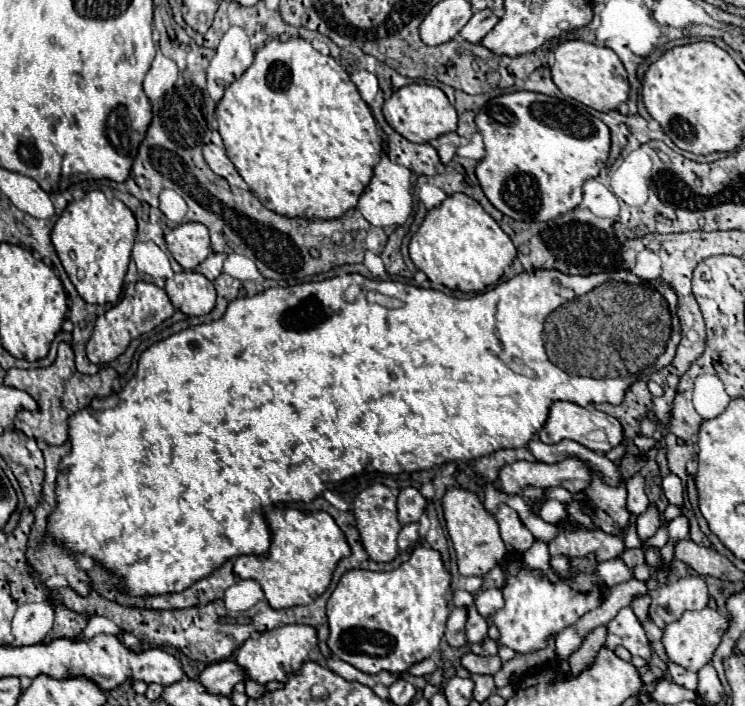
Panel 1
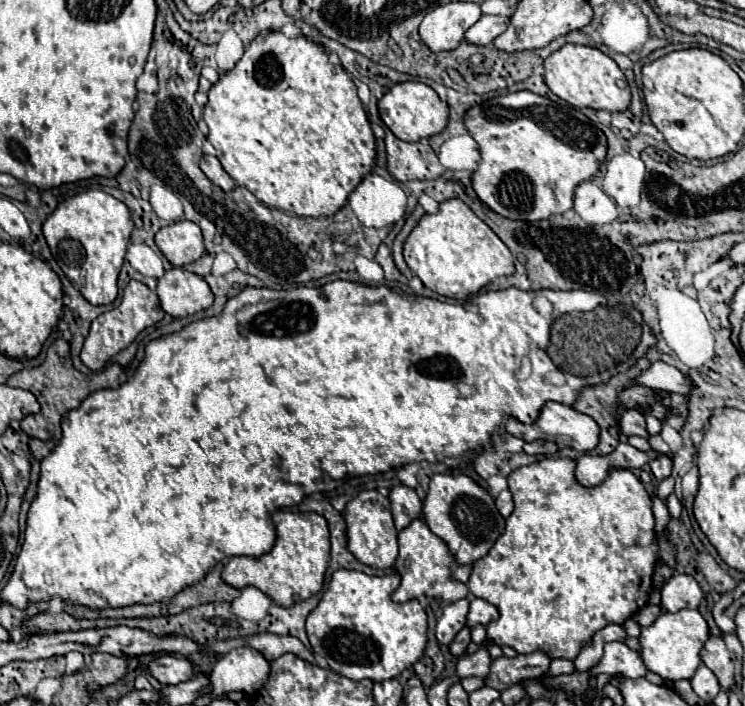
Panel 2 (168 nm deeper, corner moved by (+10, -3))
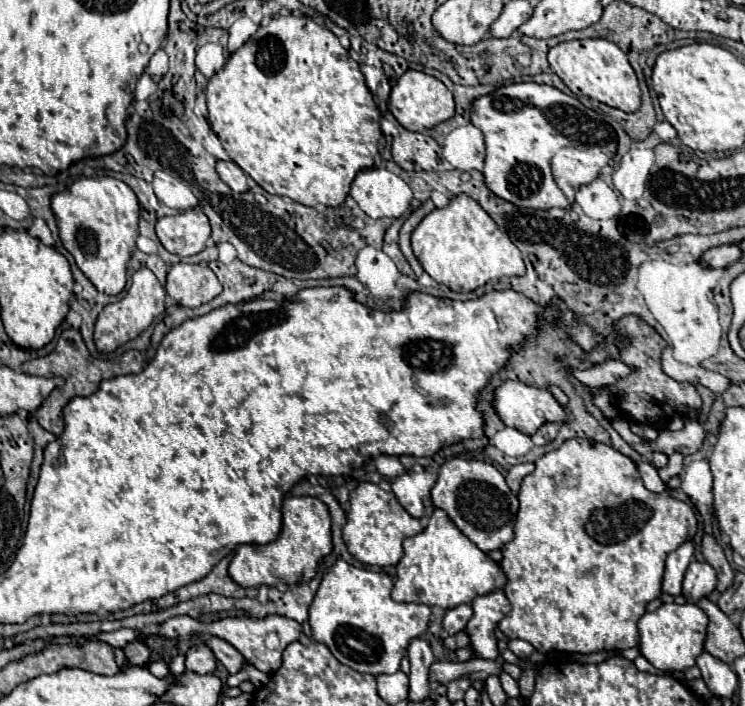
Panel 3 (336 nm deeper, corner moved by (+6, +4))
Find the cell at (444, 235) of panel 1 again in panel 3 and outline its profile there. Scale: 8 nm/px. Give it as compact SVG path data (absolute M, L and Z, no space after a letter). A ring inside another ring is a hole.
M466 194L454 196L446 208L432 210L412 232L412 250L422 268L454 292L474 292L502 276L524 276L526 266L510 236Z

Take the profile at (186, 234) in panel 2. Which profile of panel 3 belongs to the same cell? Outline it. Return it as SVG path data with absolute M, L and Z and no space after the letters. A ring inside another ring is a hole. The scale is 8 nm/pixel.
M200 208L184 210L174 216L158 218L156 236L168 252L176 256L194 256L206 248L210 222Z

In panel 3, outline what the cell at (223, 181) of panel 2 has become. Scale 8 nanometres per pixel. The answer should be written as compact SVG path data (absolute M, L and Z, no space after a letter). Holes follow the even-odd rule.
M218 162L216 164L216 170L218 170L218 176L234 190L234 192L248 192L248 176L246 172L234 164L234 162Z

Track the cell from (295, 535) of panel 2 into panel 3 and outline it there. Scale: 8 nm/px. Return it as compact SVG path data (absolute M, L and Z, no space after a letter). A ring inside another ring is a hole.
M286 496L282 502L282 532L280 536L264 546L256 544L242 544L238 552L234 554L230 562L230 576L236 584L242 588L258 588L262 584L266 586L278 586L278 584L298 584L298 582L308 582L316 576L316 570L322 562L324 556L332 552L332 534L330 534L330 514L328 508L322 500L314 496Z

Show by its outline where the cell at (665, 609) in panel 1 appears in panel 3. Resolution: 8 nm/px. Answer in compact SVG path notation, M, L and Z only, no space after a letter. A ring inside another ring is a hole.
M692 560L682 582L682 594L690 604L708 596L716 588L716 572L708 562Z

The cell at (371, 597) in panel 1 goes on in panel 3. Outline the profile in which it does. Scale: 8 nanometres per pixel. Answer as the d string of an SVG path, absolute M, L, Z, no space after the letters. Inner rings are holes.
M344 560L330 566L310 604L310 628L316 642L326 644L332 654L356 672L394 674L412 638L428 628L430 608L426 604L400 604L390 598L392 580L384 572L356 568Z

